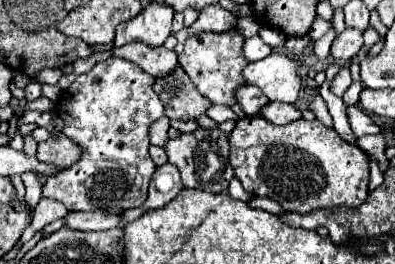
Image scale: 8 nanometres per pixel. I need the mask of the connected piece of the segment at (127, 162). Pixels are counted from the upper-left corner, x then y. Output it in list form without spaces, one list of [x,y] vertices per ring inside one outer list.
[[[111,57],[107,61],[97,63],[89,73],[79,75],[67,91],[63,91],[57,113],[65,121],[63,133],[83,147],[81,159],[61,171],[55,177],[49,177],[43,185],[43,195],[61,201],[69,211],[109,211],[121,213],[133,207],[141,207],[147,199],[147,187],[155,165],[149,157],[149,125],[163,117],[163,103],[159,95],[153,91],[153,77],[145,73],[131,61]]]

